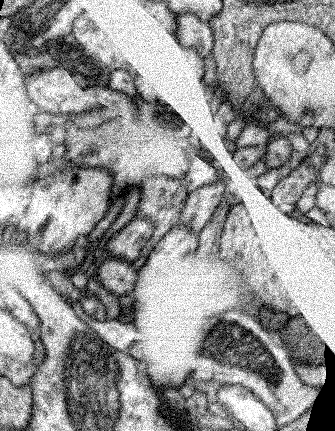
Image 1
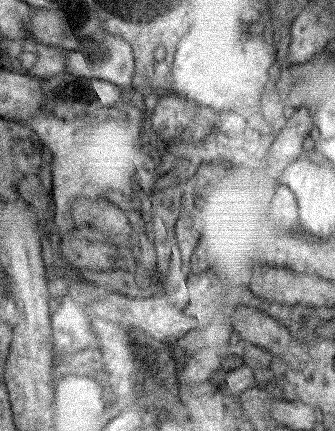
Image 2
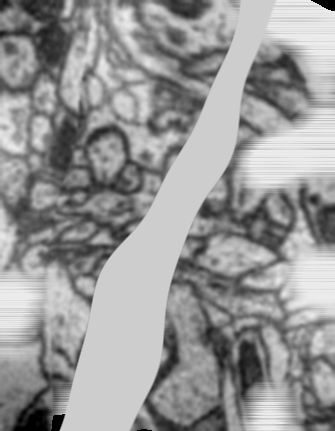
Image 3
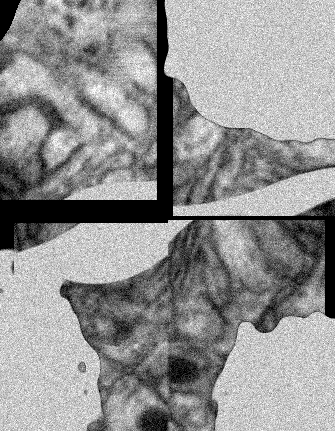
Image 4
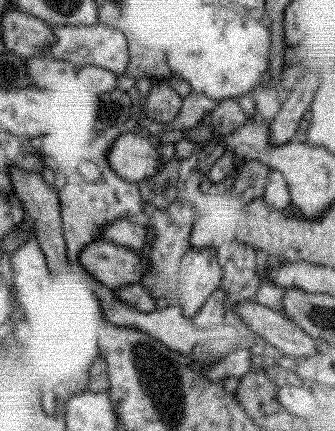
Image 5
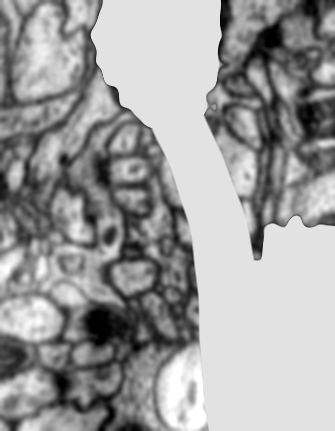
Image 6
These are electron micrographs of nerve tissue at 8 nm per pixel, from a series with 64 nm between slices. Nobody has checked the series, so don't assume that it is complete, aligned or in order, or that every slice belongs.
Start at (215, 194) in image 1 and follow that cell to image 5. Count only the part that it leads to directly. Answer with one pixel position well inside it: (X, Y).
(201, 235)

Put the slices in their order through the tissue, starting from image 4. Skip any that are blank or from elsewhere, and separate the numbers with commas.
4, 2, 5, 3, 6, 1

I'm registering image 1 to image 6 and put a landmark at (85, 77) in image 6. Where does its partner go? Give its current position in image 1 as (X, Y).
(29, 338)

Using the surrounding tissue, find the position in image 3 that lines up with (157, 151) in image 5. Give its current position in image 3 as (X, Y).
(97, 168)

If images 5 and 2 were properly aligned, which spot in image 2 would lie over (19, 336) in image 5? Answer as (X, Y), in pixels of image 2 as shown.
(12, 322)

